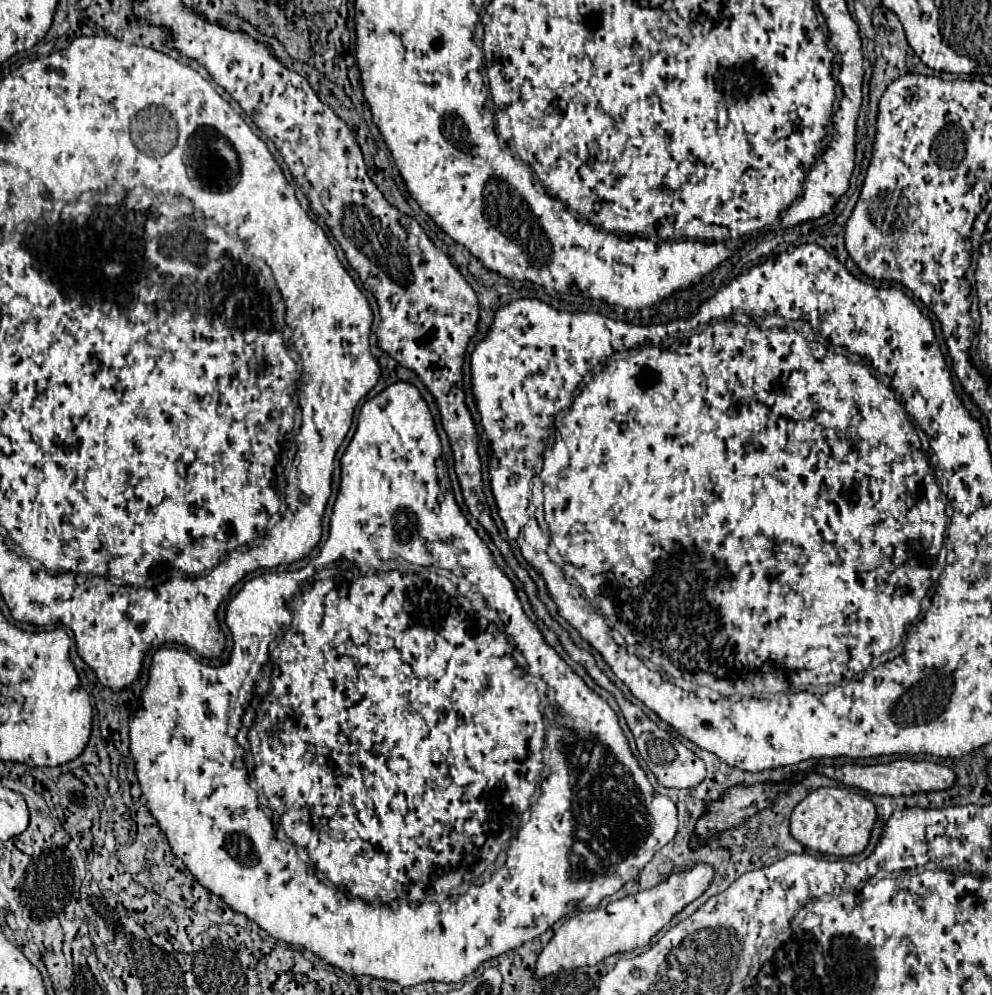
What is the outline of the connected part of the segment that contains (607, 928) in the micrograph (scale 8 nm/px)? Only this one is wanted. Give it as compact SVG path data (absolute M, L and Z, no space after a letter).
M696 865L690 871L680 871L670 875L668 881L648 891L640 891L636 895L612 901L606 907L580 911L578 915L568 919L554 933L550 943L542 949L536 963L536 979L544 979L560 971L572 971L576 967L596 965L598 961L610 955L644 947L650 941L650 937L654 937L664 925L668 925L678 911L682 911L690 901L694 901L708 889L712 877L714 871L710 865Z

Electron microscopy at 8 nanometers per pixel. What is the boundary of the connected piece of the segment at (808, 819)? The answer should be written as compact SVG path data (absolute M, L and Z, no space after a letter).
M820 787L802 799L790 815L790 835L820 853L850 857L864 851L876 821L876 809L864 795L846 787Z

